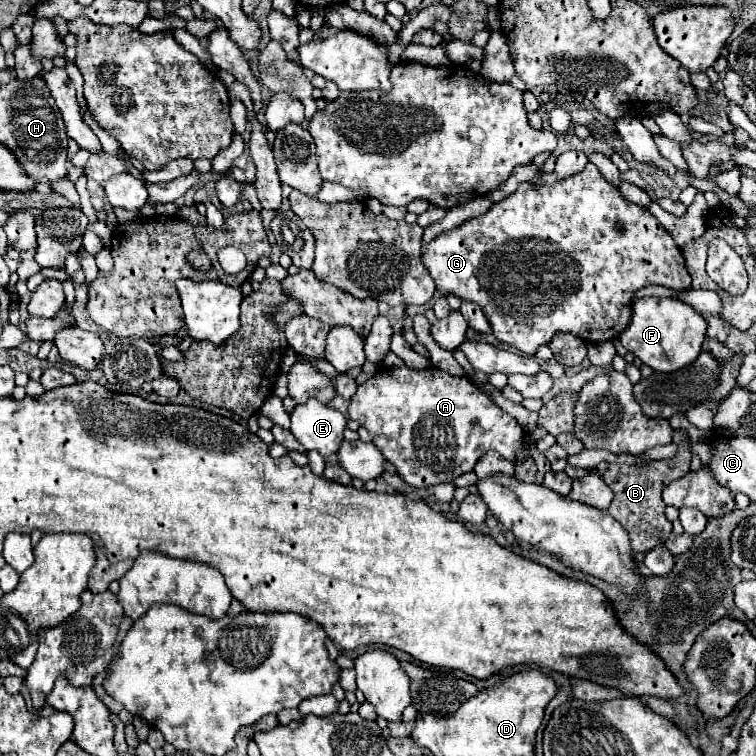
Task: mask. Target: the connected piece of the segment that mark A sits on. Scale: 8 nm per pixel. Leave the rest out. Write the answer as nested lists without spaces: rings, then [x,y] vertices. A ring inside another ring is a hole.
[[[399,366],[393,368],[393,372],[385,370],[381,374],[375,374],[371,380],[357,386],[357,392],[349,402],[349,418],[357,420],[371,432],[373,444],[381,448],[383,456],[397,468],[397,474],[415,488],[453,482],[457,476],[473,470],[475,462],[487,450],[497,450],[501,456],[515,460],[515,452],[523,444],[525,436],[517,420],[501,410],[493,402],[493,398],[479,390],[473,382],[469,382],[465,376],[451,376],[433,366],[425,370]]]

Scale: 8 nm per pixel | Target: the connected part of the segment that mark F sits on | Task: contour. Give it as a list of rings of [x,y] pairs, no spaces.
[[[645,296],[633,302],[633,314],[629,326],[621,332],[621,344],[633,352],[643,364],[655,372],[673,372],[689,366],[701,352],[705,340],[707,322],[691,306],[679,302],[677,298],[655,298]]]

